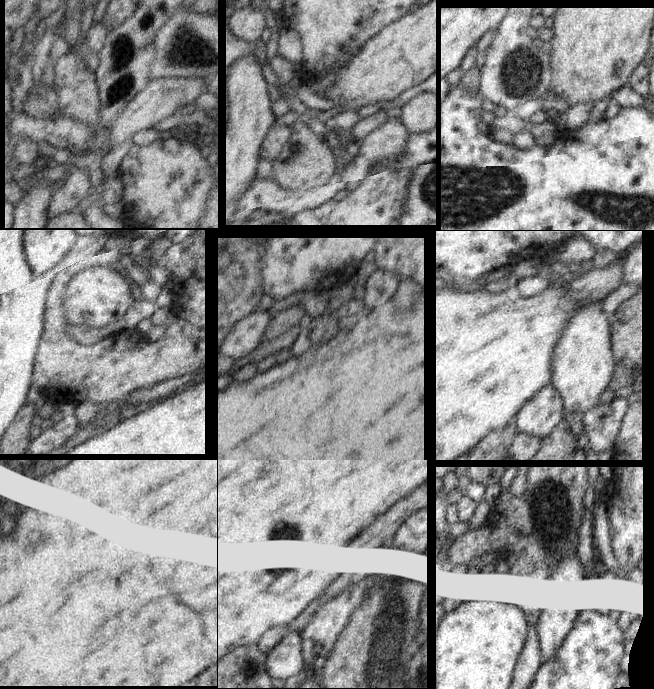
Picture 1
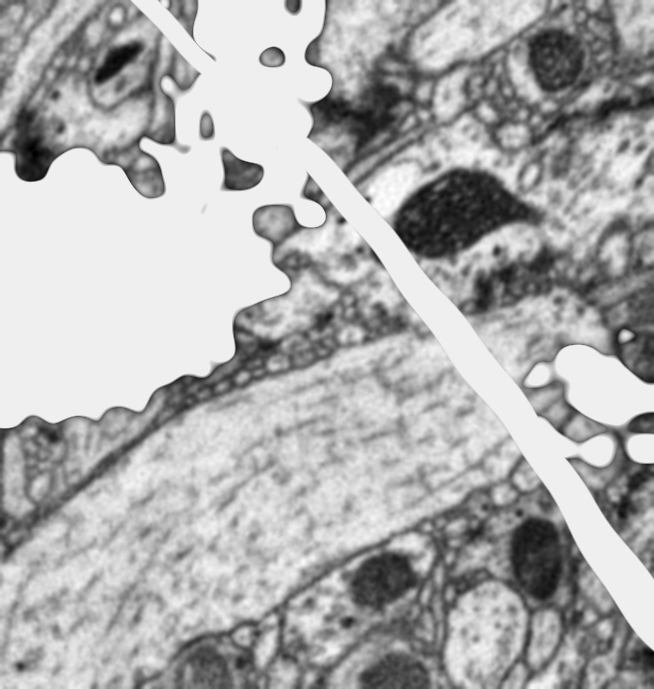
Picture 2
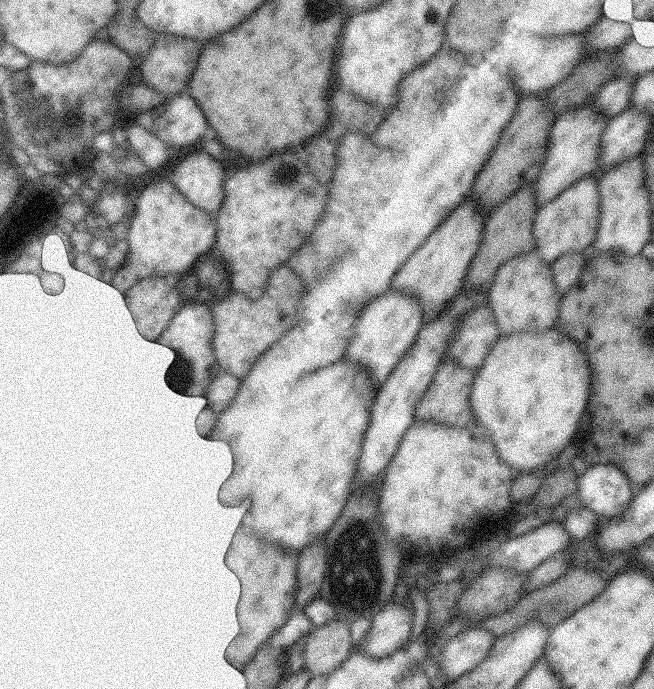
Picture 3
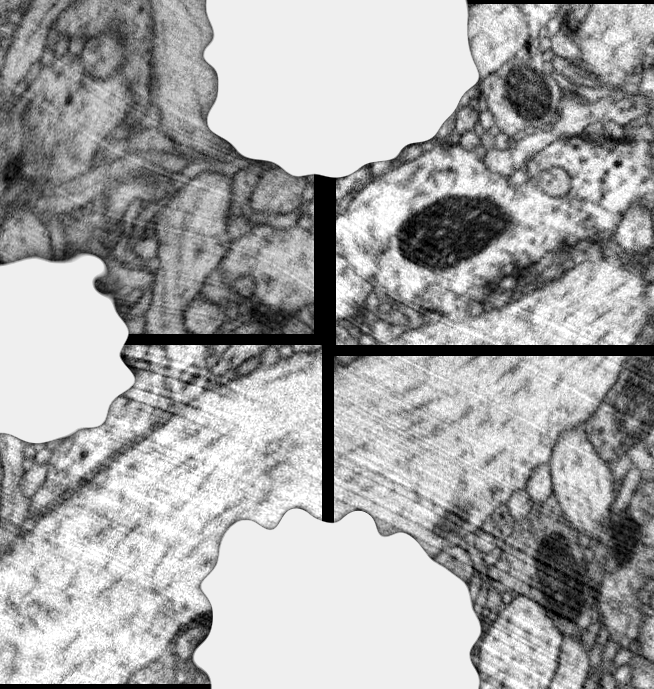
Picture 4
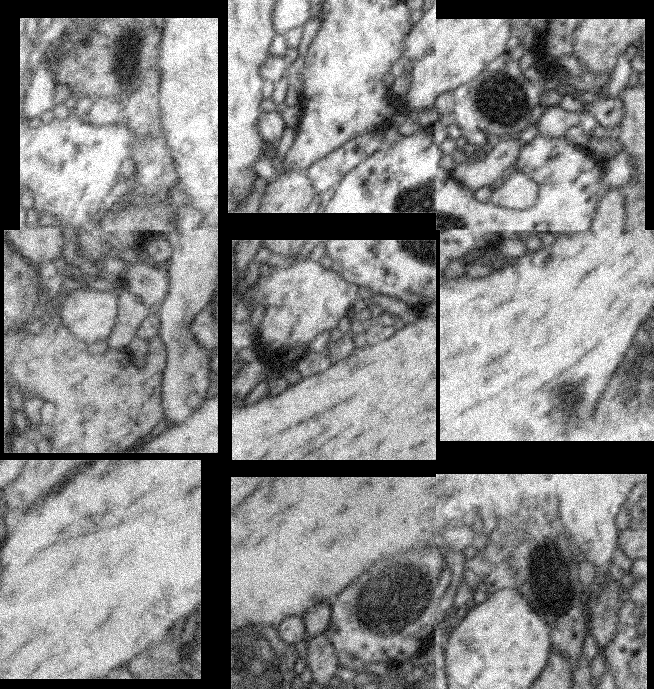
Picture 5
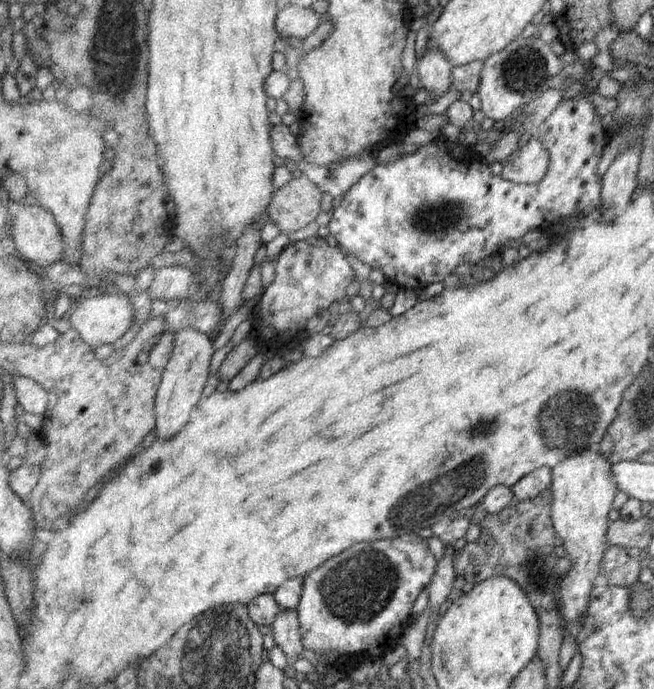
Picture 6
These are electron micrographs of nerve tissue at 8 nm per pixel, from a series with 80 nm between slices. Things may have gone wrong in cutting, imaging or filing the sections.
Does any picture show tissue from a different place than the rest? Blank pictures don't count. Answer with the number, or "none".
3

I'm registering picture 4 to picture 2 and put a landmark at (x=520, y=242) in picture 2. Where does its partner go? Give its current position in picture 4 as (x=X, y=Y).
(x=536, y=245)

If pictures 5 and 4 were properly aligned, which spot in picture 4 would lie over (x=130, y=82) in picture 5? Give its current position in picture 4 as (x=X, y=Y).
(x=114, y=40)

